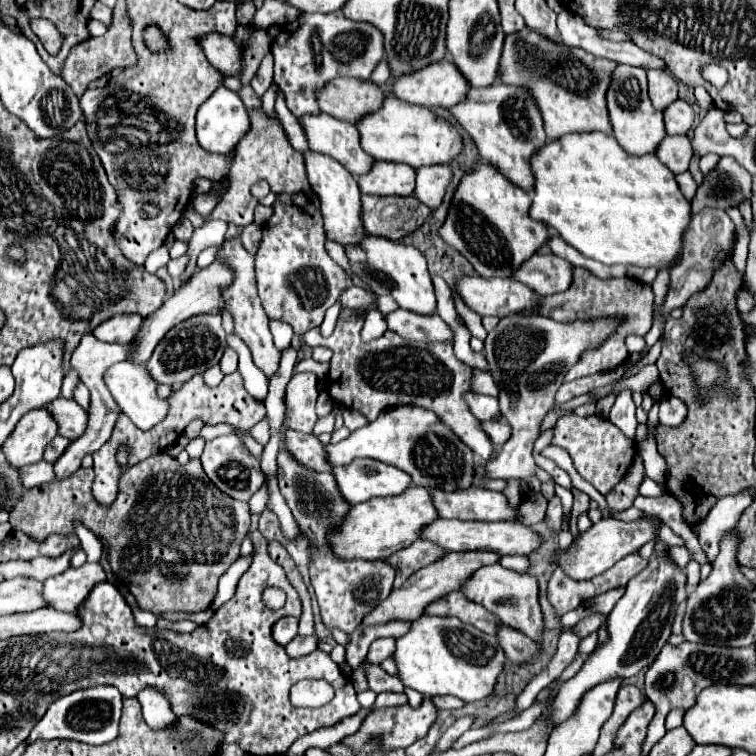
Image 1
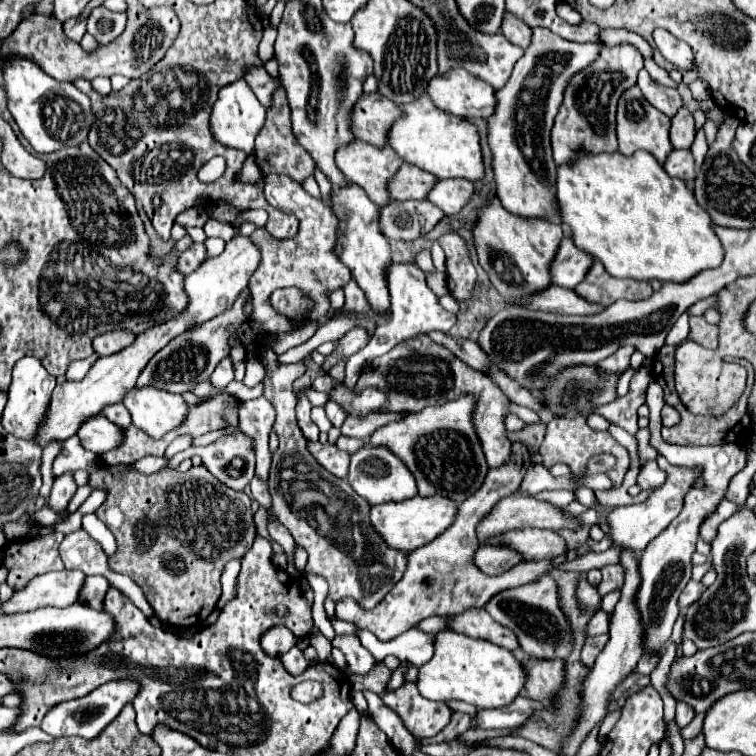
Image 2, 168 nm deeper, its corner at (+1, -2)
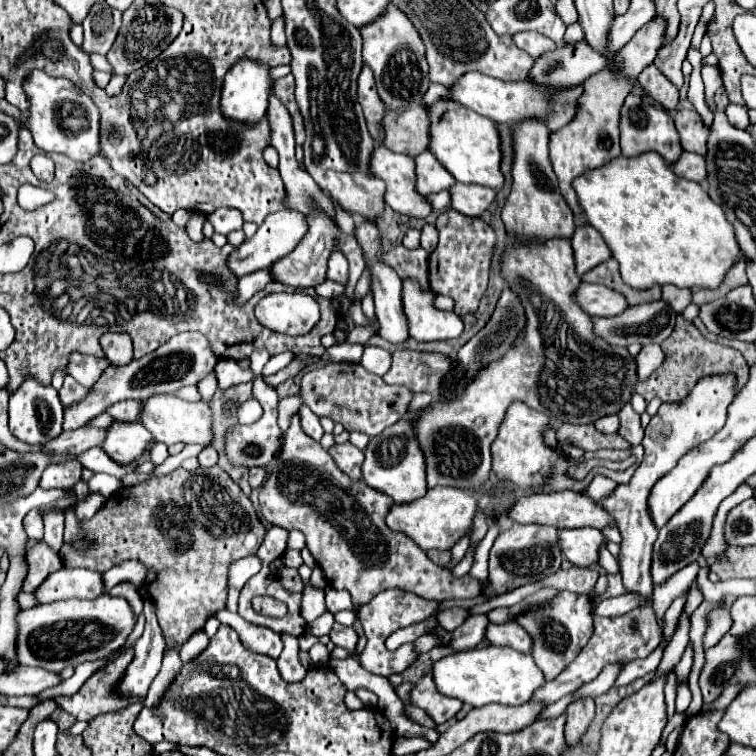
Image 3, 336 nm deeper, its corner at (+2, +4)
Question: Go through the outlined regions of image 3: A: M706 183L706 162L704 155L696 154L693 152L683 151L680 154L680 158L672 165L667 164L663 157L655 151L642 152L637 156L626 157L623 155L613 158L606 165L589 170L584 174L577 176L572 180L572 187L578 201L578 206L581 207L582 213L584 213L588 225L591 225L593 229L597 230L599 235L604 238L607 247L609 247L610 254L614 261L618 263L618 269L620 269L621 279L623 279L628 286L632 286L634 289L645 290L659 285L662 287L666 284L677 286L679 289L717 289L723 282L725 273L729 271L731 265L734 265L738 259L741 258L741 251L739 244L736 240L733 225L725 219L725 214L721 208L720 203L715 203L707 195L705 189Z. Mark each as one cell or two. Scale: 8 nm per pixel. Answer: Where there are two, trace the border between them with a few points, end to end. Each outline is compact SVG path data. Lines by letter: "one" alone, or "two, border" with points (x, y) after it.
A: two, border (671, 165), (670, 167), (676, 175), (697, 181), (704, 186)

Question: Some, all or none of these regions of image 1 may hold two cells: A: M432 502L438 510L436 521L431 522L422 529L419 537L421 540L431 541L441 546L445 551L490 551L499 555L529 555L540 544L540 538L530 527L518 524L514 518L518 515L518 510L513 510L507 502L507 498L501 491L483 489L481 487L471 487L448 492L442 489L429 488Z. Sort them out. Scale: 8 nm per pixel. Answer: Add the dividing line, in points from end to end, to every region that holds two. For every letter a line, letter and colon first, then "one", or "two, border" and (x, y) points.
A: two, border (438, 517), (464, 520), (513, 521)

